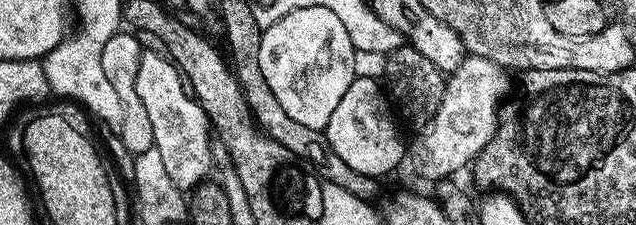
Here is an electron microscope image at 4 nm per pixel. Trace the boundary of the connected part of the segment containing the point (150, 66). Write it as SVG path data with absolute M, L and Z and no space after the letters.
M144 49L141 56L141 68L137 68L135 81L137 96L141 96L145 112L149 112L149 120L153 123L155 149L161 152L162 163L165 164L170 179L179 190L190 192L213 170L213 131L202 106L189 93L178 66L166 53L155 50Z

